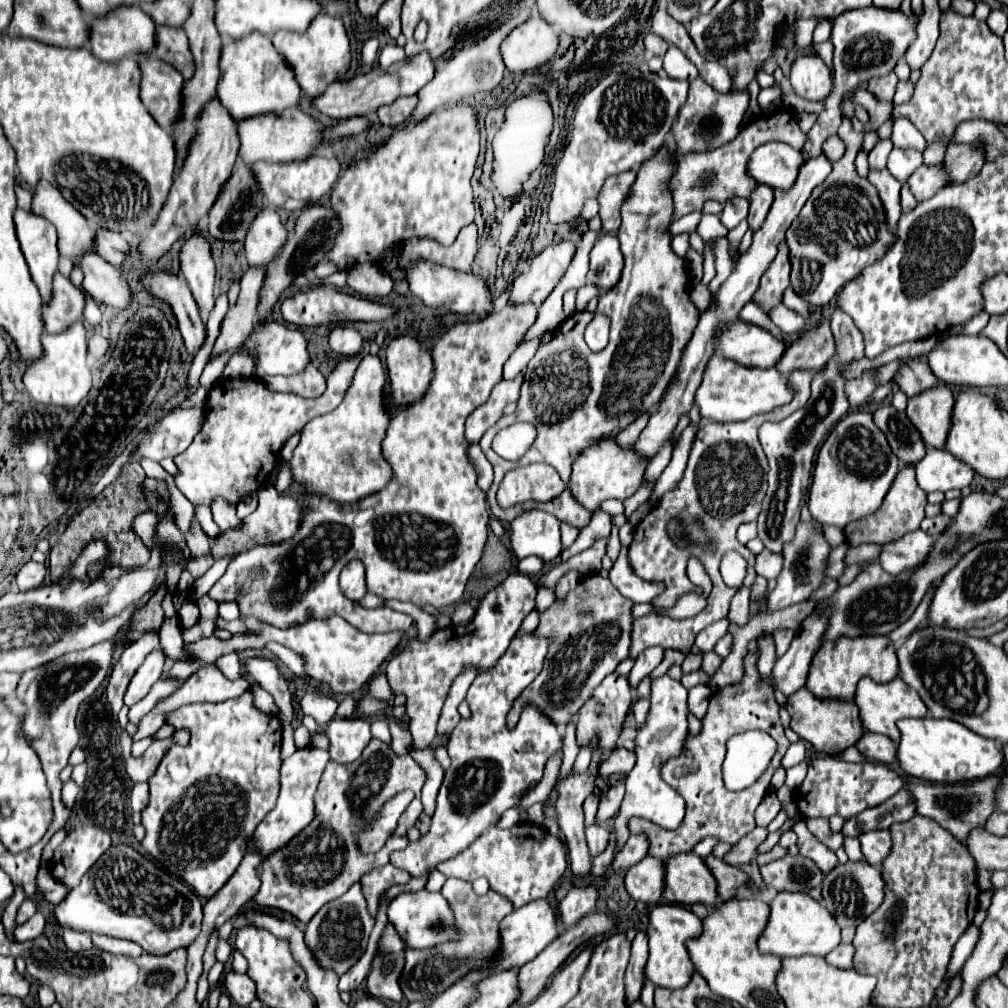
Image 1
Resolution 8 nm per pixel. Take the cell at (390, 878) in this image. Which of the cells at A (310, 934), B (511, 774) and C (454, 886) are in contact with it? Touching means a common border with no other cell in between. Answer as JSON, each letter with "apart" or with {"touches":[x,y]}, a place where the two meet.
{"A":{"touches":[365,900]},"B":{"touches":[400,869]},"C":"apart"}

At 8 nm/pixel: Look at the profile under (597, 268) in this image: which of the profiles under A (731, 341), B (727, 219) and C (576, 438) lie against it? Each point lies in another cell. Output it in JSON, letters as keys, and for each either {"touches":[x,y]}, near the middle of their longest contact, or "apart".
{"A":"apart","B":"apart","C":{"touches":[623,265]}}

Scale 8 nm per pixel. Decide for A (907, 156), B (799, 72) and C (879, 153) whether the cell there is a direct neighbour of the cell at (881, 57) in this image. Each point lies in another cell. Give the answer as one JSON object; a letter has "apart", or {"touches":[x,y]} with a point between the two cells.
{"A":"apart","B":{"touches":[832,86]},"C":"apart"}

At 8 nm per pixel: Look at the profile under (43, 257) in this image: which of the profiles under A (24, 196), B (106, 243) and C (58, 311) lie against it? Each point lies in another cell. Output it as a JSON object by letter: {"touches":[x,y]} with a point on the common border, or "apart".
{"A":{"touches":[24,209]},"B":"apart","C":{"touches":[51,288]}}

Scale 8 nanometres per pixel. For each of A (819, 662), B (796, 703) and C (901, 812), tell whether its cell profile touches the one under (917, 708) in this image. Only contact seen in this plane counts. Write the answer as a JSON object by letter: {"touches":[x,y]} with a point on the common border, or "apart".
{"A":{"touches":[873,680]},"B":{"touches":[858,714]},"C":"apart"}

